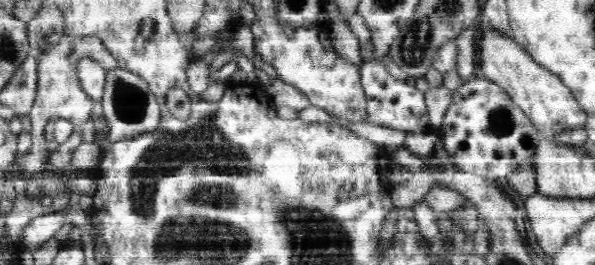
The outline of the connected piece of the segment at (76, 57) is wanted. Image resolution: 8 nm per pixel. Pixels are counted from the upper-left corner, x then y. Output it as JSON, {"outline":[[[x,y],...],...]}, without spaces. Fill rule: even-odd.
{"outline":[[[64,35],[60,38],[60,42],[48,48],[48,50],[42,50],[40,54],[40,62],[37,62],[37,89],[36,98],[32,108],[30,108],[28,114],[31,118],[31,139],[32,146],[27,152],[17,155],[17,166],[21,168],[23,177],[26,181],[32,180],[32,178],[40,178],[43,174],[43,178],[46,178],[44,182],[50,180],[64,180],[66,173],[64,169],[52,169],[48,171],[46,164],[48,164],[48,158],[50,158],[51,151],[47,147],[45,128],[46,122],[49,120],[56,120],[59,118],[70,119],[74,123],[76,131],[82,132],[82,125],[90,118],[92,114],[92,98],[84,92],[82,89],[76,70],[76,64],[81,58],[90,57],[107,71],[115,69],[119,66],[118,61],[112,56],[112,53],[101,43],[100,39],[96,37],[76,37],[70,38],[70,35]]]}

